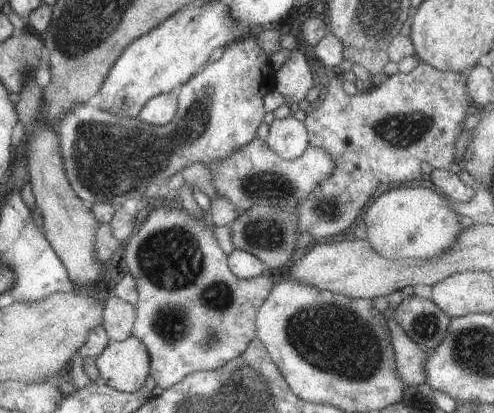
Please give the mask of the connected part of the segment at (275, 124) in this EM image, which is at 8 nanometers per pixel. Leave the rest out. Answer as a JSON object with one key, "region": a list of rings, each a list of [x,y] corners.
{"region":[[[292,116],[282,120],[275,119],[269,125],[269,137],[266,143],[285,160],[300,157],[310,145],[305,125]]]}

